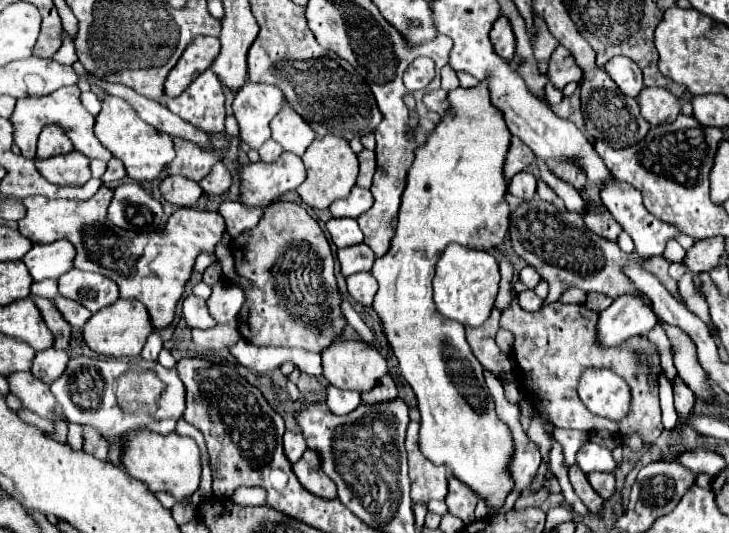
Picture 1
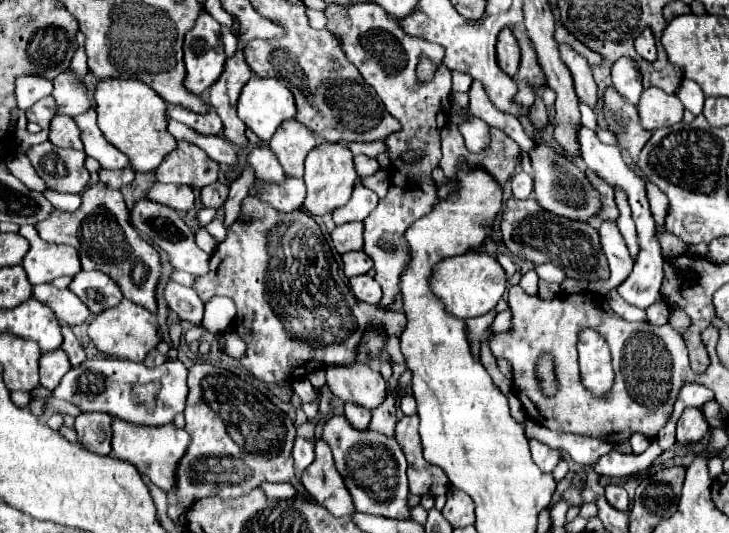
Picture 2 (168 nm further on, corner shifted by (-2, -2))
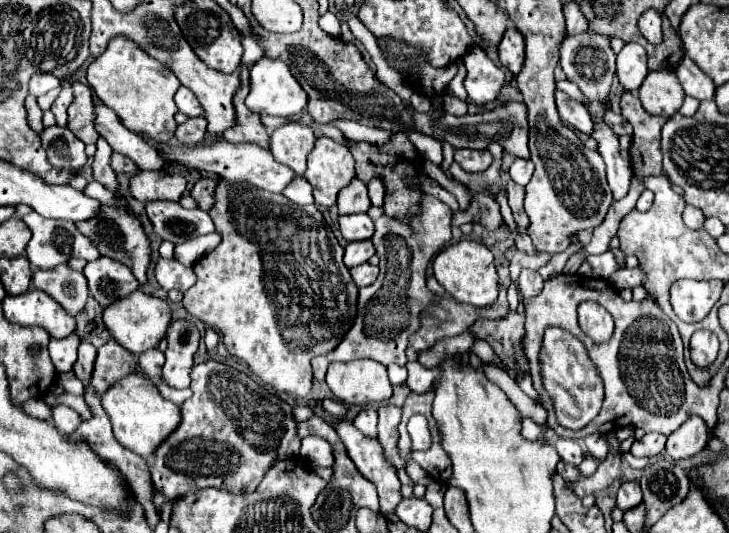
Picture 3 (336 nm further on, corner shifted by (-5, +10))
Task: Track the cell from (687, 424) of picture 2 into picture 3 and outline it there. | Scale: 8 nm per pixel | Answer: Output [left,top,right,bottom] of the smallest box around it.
[667,416,709,460]

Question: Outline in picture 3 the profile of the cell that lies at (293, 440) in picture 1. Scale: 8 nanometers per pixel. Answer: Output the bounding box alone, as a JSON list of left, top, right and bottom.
[301,436,333,466]

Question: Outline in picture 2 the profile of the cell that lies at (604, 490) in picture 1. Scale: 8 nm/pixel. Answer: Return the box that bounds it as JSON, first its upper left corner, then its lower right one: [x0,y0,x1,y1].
[606,484,630,510]

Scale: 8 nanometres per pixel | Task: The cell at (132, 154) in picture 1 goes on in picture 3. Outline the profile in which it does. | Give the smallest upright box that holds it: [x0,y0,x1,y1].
[87,36,181,144]

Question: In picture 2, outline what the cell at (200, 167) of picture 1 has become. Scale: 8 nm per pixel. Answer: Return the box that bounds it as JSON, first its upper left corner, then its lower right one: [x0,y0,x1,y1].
[156,140,218,188]

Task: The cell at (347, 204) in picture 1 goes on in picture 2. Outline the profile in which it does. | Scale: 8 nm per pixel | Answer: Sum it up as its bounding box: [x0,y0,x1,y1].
[334,182,378,224]

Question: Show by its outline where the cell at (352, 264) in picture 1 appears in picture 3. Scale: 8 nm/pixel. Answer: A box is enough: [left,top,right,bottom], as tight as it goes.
[345,240,375,268]

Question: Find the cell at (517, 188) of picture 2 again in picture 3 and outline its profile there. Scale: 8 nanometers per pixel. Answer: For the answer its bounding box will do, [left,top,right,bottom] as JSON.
[511,158,533,186]

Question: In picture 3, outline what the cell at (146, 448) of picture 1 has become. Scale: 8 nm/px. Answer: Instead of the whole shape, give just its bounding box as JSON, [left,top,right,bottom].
[103,376,181,460]

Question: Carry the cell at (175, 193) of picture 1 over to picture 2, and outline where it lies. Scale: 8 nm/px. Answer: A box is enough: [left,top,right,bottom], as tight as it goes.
[146,182,194,212]

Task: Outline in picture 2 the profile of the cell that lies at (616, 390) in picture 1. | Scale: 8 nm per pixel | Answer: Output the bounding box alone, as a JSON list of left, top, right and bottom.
[578,328,614,396]

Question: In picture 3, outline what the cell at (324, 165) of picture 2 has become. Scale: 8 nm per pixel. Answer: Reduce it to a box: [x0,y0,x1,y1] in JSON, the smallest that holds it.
[303,136,355,208]

